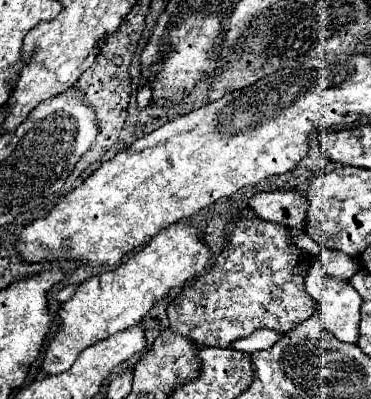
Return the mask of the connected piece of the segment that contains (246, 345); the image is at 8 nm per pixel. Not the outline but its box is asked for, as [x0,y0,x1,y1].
[233,330,283,354]

